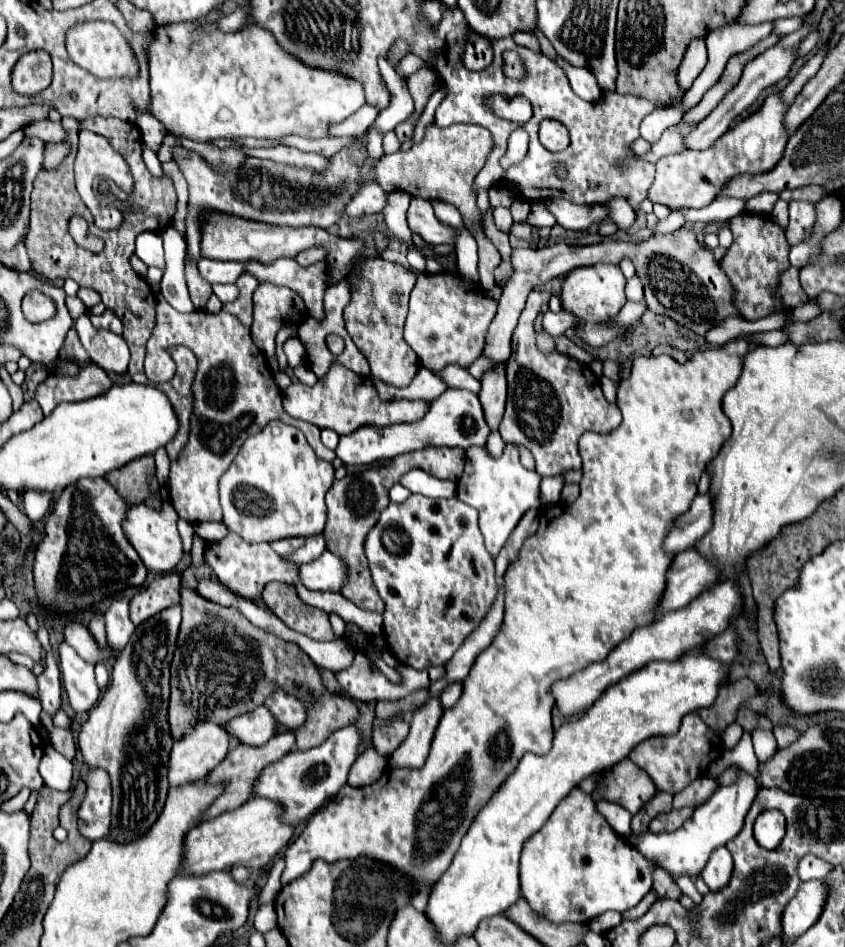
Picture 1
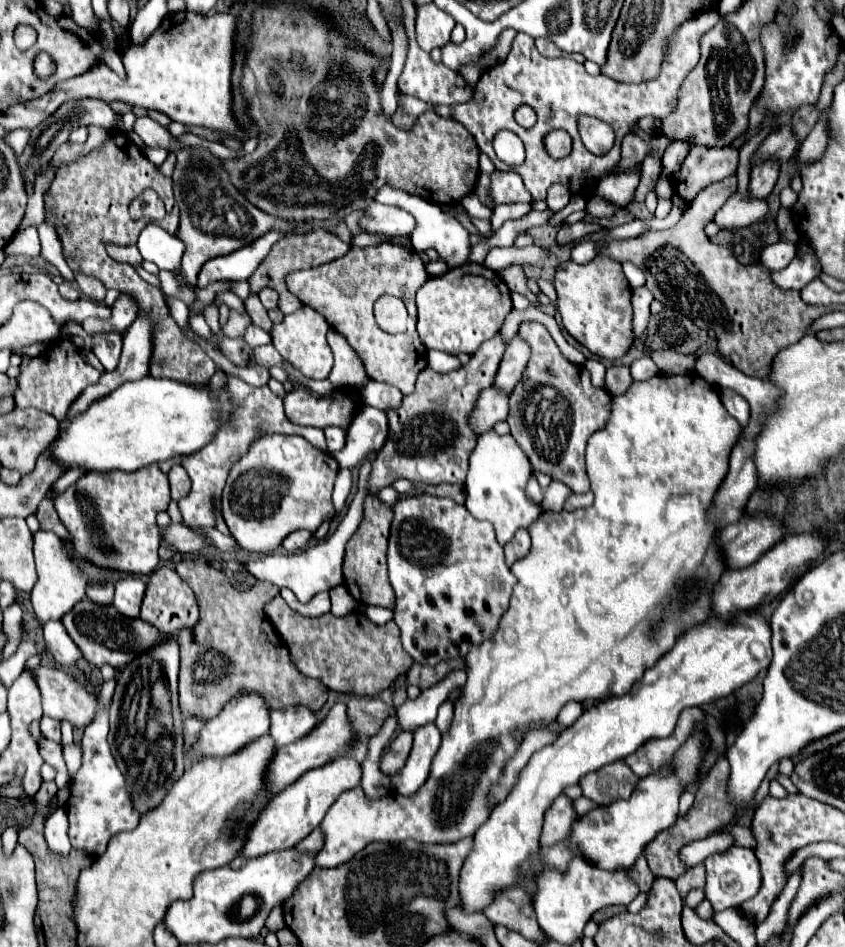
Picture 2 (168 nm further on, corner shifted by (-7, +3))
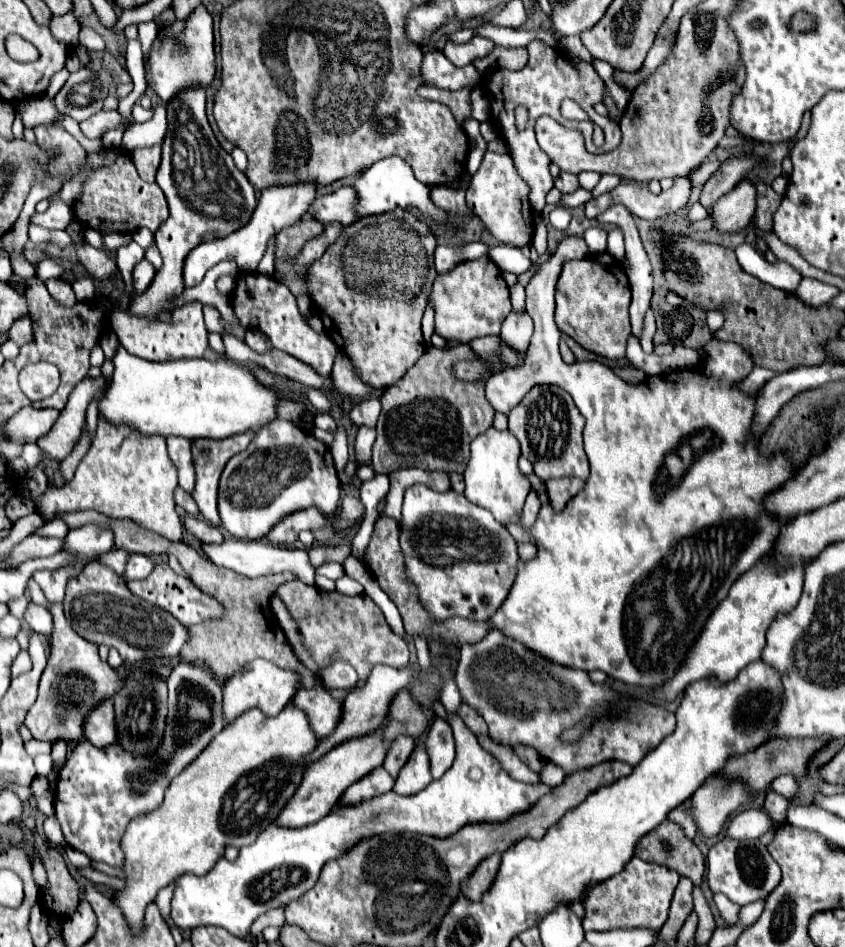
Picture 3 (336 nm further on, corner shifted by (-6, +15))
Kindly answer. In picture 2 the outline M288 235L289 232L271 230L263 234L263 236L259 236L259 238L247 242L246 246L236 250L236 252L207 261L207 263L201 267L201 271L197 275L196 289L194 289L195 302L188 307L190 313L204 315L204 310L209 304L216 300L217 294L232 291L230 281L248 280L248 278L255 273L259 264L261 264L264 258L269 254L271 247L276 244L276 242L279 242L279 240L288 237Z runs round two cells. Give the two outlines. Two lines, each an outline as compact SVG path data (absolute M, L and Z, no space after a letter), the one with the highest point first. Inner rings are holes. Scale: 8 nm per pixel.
M271 230L236 252L212 258L201 267L197 275L196 288L206 288L217 281L245 281L257 270L259 264L271 251L271 247L288 237L289 232Z
M230 281L212 282L212 284L208 284L206 288L194 289L195 302L188 307L190 313L204 315L204 310L216 300L217 294L227 291L232 291Z

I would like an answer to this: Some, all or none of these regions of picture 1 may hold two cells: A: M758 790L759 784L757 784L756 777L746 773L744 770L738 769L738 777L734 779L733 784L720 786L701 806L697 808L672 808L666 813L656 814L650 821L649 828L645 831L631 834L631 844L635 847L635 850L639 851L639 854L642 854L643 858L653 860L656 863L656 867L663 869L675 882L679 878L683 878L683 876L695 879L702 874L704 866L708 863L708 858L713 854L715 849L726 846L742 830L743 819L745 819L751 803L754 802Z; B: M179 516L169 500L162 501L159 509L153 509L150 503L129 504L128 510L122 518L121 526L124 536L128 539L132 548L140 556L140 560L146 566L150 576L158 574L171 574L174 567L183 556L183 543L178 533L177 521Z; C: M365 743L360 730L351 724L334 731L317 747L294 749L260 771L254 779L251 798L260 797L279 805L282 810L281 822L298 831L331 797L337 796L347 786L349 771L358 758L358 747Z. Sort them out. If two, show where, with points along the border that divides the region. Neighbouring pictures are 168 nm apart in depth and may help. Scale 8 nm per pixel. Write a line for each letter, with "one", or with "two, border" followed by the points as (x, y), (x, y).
A: two, border (695, 808), (688, 818), (671, 831), (653, 831), (648, 829)
B: one
C: one

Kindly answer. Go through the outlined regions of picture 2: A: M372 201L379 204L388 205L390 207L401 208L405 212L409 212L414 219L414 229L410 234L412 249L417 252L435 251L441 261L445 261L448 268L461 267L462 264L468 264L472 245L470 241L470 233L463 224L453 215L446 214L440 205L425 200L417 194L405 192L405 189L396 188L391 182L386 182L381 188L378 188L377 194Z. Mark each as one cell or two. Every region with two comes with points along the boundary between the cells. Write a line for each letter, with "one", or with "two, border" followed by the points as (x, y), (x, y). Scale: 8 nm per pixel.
A: one

